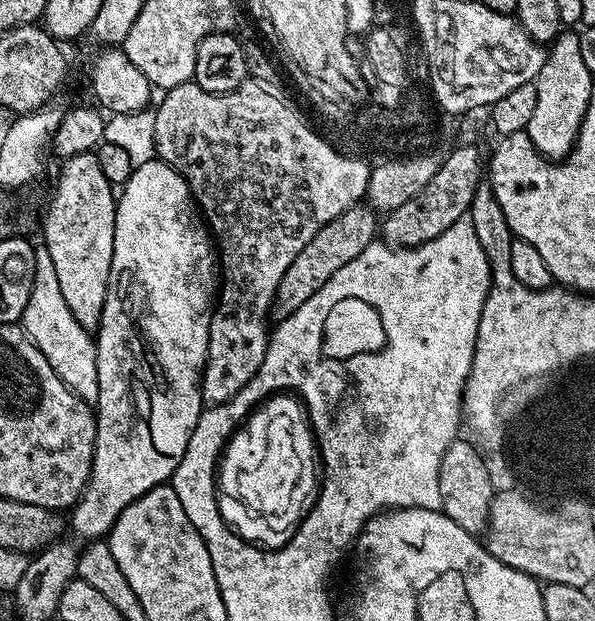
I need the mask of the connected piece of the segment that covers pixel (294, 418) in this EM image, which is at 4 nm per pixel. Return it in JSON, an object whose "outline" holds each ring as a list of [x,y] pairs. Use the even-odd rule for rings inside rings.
{"outline":[[[272,395],[235,429],[219,461],[217,492],[223,520],[244,540],[258,542],[263,546],[282,546],[287,543],[288,533],[303,519],[305,509],[312,503],[317,492],[317,445],[308,413],[294,395]]]}

